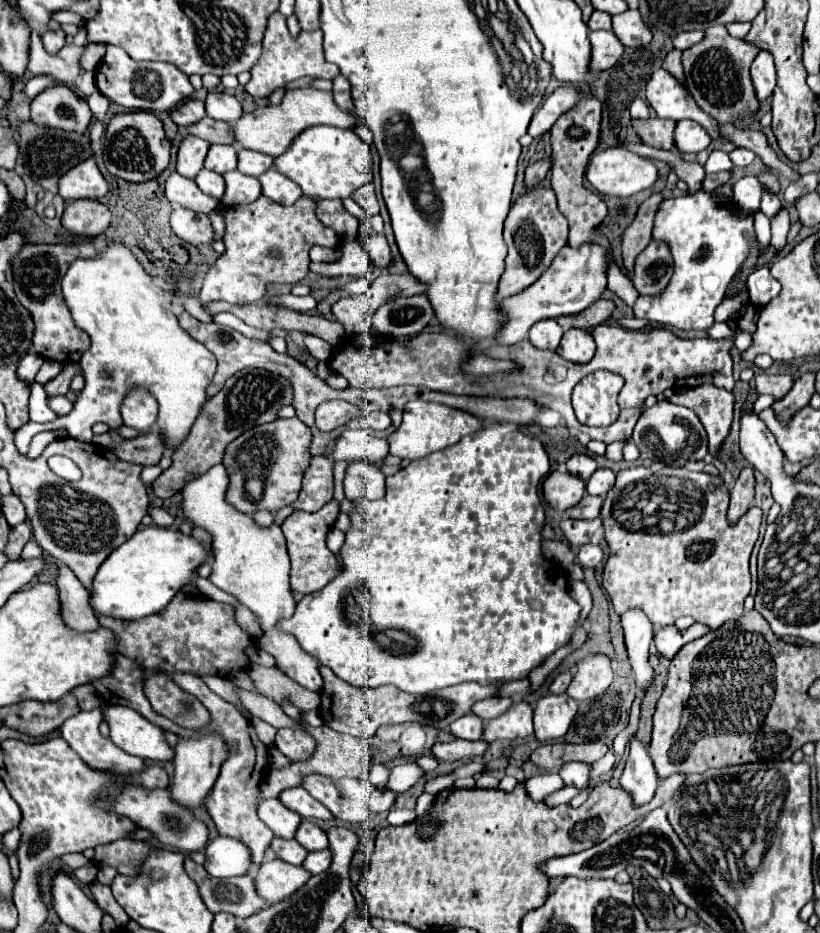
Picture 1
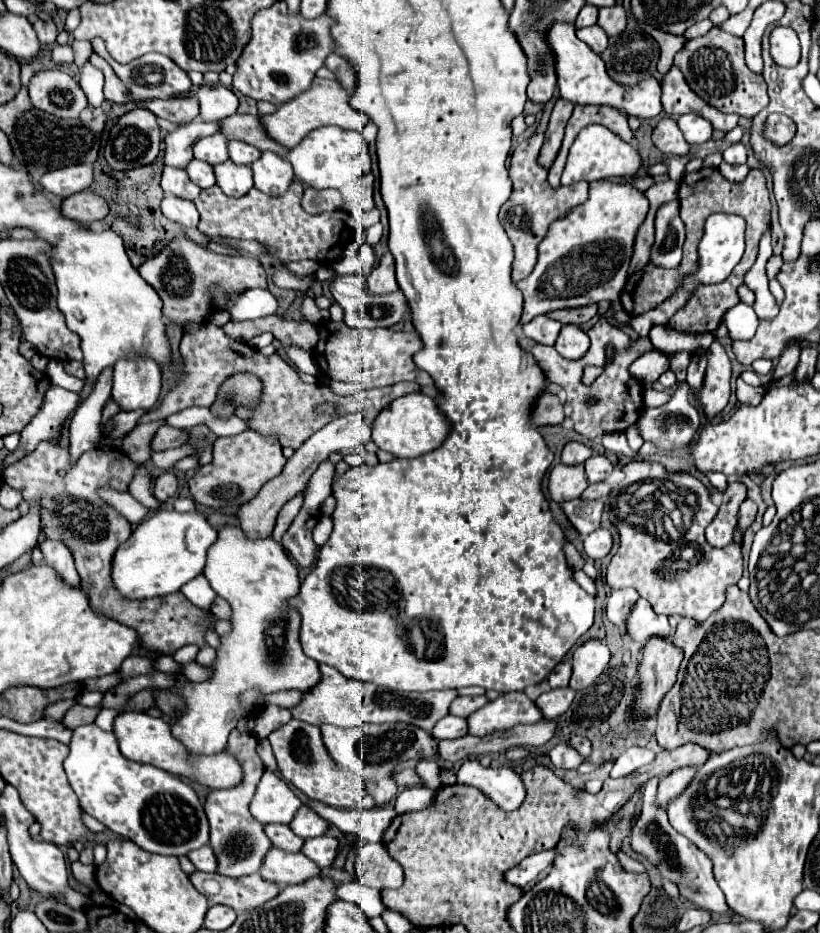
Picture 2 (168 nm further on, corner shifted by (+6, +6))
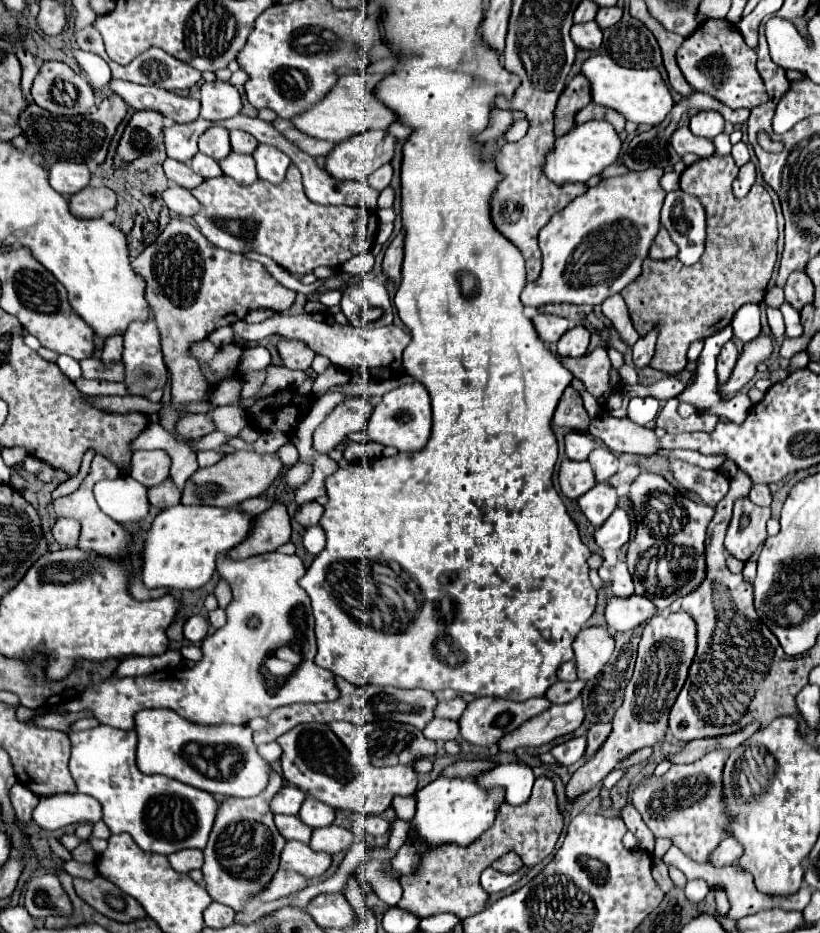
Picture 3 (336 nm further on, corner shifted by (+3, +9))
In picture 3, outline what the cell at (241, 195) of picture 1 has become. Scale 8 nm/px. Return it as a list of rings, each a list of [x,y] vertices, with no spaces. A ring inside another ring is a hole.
[[[232,151],[228,157],[224,157],[218,163],[220,163],[224,175],[232,177],[240,185],[250,185],[250,183],[254,183],[258,179],[252,155],[244,155],[244,153],[234,153]]]

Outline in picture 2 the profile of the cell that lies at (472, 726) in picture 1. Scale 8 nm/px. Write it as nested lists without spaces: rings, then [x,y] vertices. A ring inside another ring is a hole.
[[[453,714],[441,718],[441,720],[435,724],[435,728],[431,730],[431,734],[433,734],[435,738],[439,738],[439,740],[443,740],[443,738],[461,738],[461,736],[465,736],[467,732],[469,732],[467,720],[461,718],[461,716],[453,716]]]

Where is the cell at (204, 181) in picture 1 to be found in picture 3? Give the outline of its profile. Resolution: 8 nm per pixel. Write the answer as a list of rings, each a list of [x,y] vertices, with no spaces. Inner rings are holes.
[[[196,153],[190,167],[200,173],[204,179],[210,179],[210,177],[220,177],[222,175],[222,169],[218,165],[218,161],[214,161],[212,157],[204,155],[204,153]]]

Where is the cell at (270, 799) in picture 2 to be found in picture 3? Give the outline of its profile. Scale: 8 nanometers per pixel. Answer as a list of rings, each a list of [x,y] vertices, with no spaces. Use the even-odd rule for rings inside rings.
[[[286,785],[276,793],[272,799],[272,813],[284,813],[284,815],[298,815],[302,803],[306,799],[306,793],[302,789],[296,789],[294,785]]]

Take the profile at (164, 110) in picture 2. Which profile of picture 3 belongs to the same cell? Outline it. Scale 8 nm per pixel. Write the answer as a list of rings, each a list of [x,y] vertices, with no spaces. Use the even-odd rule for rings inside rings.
[[[110,81],[110,89],[124,97],[128,105],[136,111],[150,109],[174,119],[176,123],[190,123],[200,117],[200,101],[192,97],[182,97],[160,87],[144,87],[128,81]]]

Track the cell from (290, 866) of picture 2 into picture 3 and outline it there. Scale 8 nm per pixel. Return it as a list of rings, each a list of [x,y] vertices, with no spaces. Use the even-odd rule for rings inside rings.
[[[288,841],[280,857],[280,867],[302,873],[308,879],[322,877],[330,867],[330,863],[332,863],[332,857],[328,853],[322,853],[322,851],[318,853],[310,849],[310,845],[304,845],[300,841]]]

